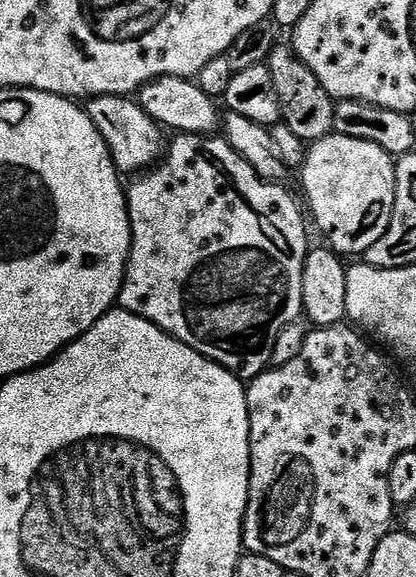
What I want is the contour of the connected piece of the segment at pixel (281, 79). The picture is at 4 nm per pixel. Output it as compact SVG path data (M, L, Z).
M275 44L265 65L272 71L272 83L276 83L276 95L280 95L282 121L304 143L313 143L334 132L335 100L320 87L320 79L308 71L308 67L294 54L293 44Z

